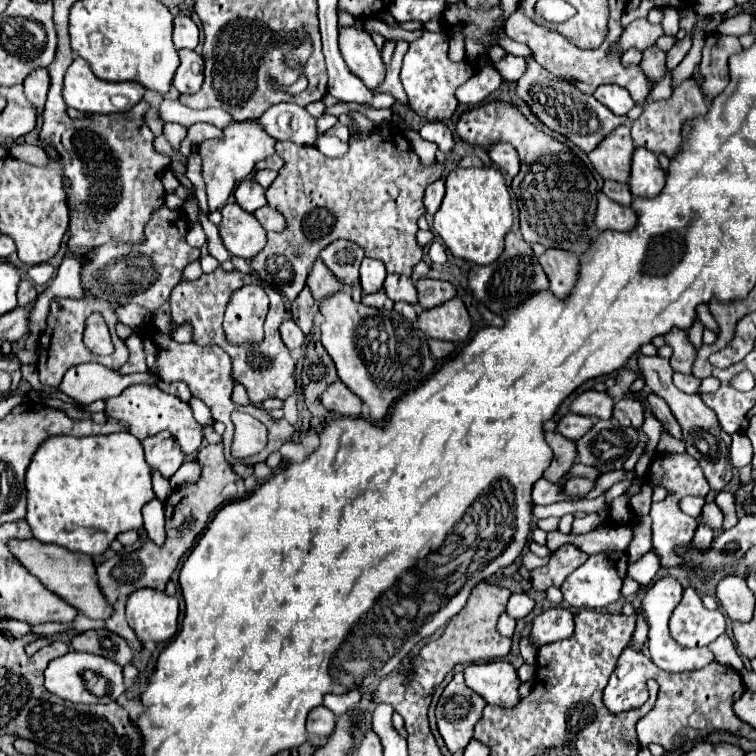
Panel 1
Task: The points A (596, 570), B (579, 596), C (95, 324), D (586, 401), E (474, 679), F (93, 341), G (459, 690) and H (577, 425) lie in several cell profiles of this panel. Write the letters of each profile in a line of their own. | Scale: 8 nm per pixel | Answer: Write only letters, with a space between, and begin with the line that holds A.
A B
C F
D
E
G
H

